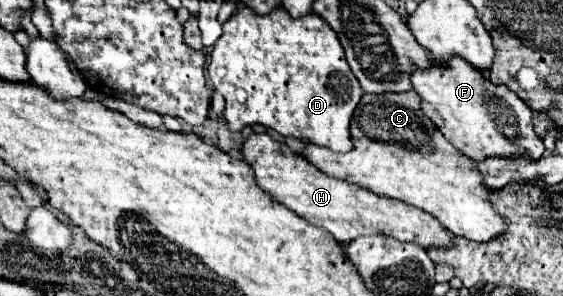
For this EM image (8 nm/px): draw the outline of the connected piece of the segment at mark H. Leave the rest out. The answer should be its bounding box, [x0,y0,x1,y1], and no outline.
[241,133,451,249]

